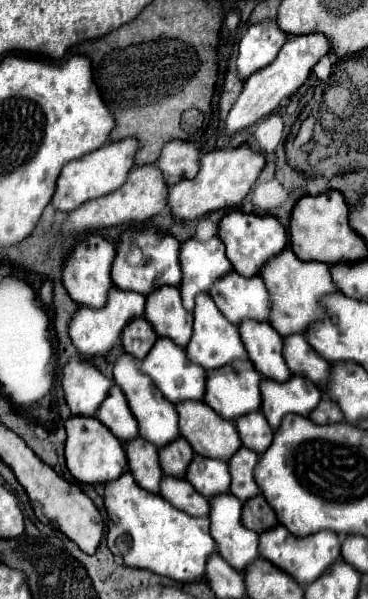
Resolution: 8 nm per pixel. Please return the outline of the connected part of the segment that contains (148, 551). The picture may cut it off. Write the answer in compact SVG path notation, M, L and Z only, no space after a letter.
M124 473L124 477L118 477L116 481L104 487L104 505L108 511L106 543L114 555L122 557L124 565L148 569L158 575L164 575L176 581L186 581L186 583L194 583L206 577L206 563L214 553L218 553L216 541L212 541L212 535L210 535L210 521L206 517L192 517L172 507L164 497L152 495L140 489L130 473Z

